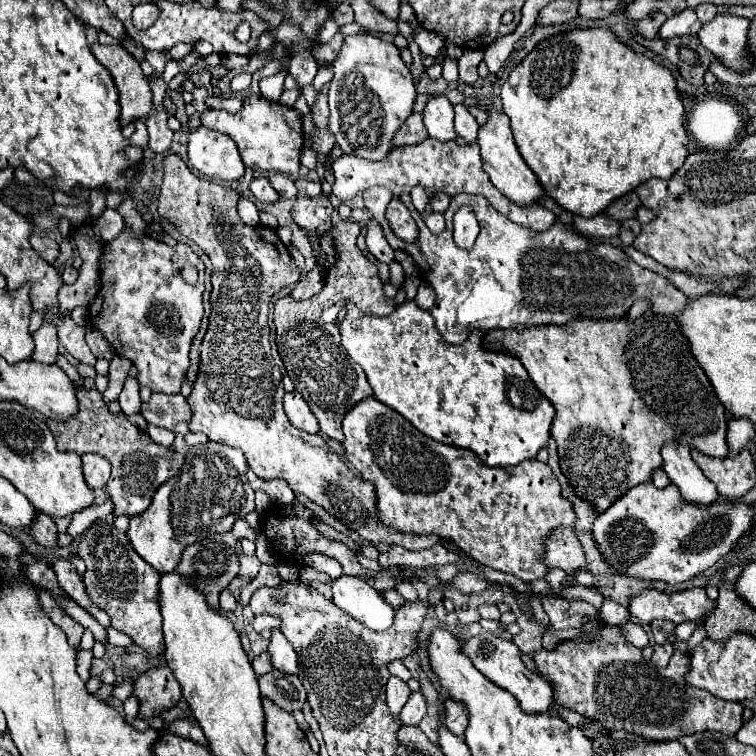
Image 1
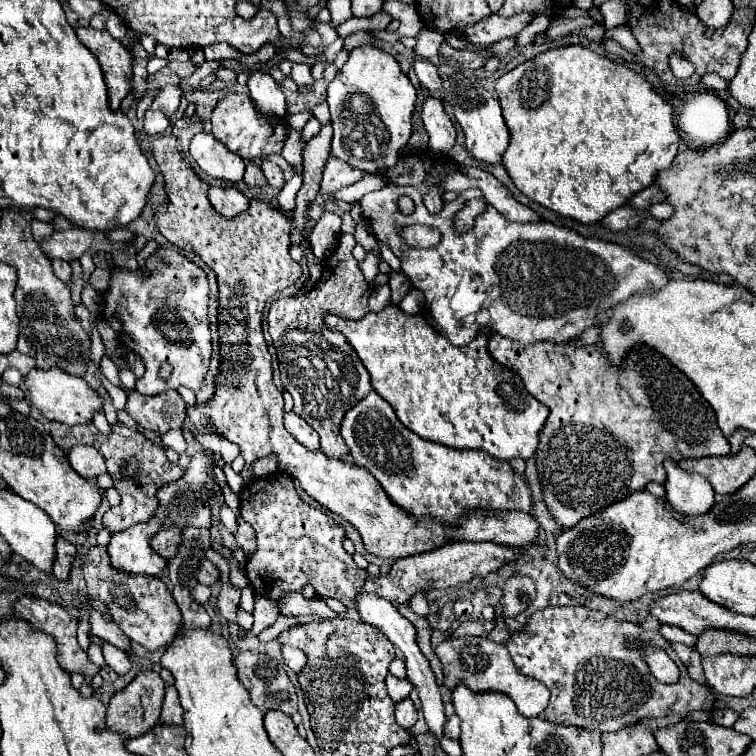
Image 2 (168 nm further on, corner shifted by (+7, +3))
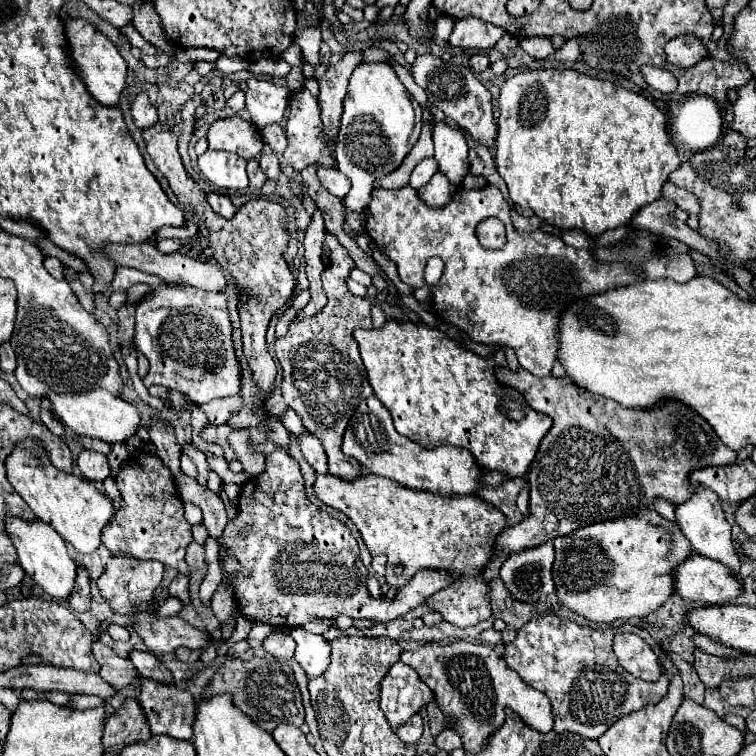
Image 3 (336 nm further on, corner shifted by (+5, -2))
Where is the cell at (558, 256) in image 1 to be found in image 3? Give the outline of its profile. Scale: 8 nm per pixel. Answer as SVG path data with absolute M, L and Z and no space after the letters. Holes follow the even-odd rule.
M405 185L399 191L375 189L371 193L371 203L367 207L365 221L367 221L365 229L371 235L371 239L397 265L399 279L413 289L427 285L423 277L425 263L429 257L439 255L445 263L445 269L439 283L431 287L431 301L433 301L435 315L445 319L445 323L455 325L459 331L467 333L469 339L475 343L483 343L483 345L493 343L493 345L511 347L519 359L519 365L537 377L551 375L551 369L559 351L559 329L561 329L559 319L563 317L561 313L567 309L567 305L571 305L571 301L579 301L609 289L627 287L643 281L641 273L631 271L625 263L599 263L589 251L573 249L565 245L561 237L555 237L543 231L535 231L535 233L515 231L507 213L507 201L503 199L501 191L495 185L485 185L483 189L477 189L477 191L457 189L451 203L441 209L427 207L411 185ZM489 217L497 217L505 223L507 245L503 249L497 249L497 251L483 249L475 237L475 225Z

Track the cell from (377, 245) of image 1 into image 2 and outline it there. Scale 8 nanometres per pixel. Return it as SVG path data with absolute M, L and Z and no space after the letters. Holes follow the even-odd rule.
M367 254L367 258L365 258L363 262L359 262L359 266L361 266L361 274L363 274L363 278L365 278L367 282L373 282L373 280L375 280L379 262L381 262L381 258L375 256L375 254Z

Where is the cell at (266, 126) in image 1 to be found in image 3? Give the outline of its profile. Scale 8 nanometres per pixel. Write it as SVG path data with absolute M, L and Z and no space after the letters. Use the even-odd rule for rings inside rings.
M239 115L217 119L207 133L209 149L237 153L243 159L259 159L265 147L261 131Z

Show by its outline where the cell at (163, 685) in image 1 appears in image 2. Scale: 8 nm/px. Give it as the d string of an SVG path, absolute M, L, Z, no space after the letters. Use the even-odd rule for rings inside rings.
M153 670L139 672L125 690L117 692L111 698L107 708L107 728L117 734L123 734L125 738L135 738L145 734L149 728L153 728L159 722L163 698L165 698L165 682L161 680L161 676Z

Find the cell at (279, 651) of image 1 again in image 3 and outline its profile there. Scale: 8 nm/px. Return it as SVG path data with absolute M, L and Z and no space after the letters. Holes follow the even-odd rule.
M293 627L291 635L293 635L295 643L297 643L295 661L303 667L303 671L309 677L323 675L325 669L331 663L331 659L329 659L329 653L331 653L329 643L321 635L307 633L301 627Z

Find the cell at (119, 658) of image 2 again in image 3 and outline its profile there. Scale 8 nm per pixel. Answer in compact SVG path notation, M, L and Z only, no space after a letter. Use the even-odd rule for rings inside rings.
M139 677L139 701L145 709L153 735L171 735L175 739L191 739L191 723L195 713L195 699L189 691Z

